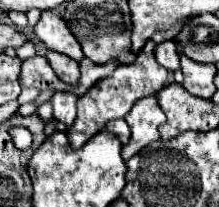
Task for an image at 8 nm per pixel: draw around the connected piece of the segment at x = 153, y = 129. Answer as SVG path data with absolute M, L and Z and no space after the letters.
M153 96L141 98L125 116L125 122L131 128L131 140L123 146L123 160L133 158L141 148L159 140L159 124L165 122L165 114L159 108Z

